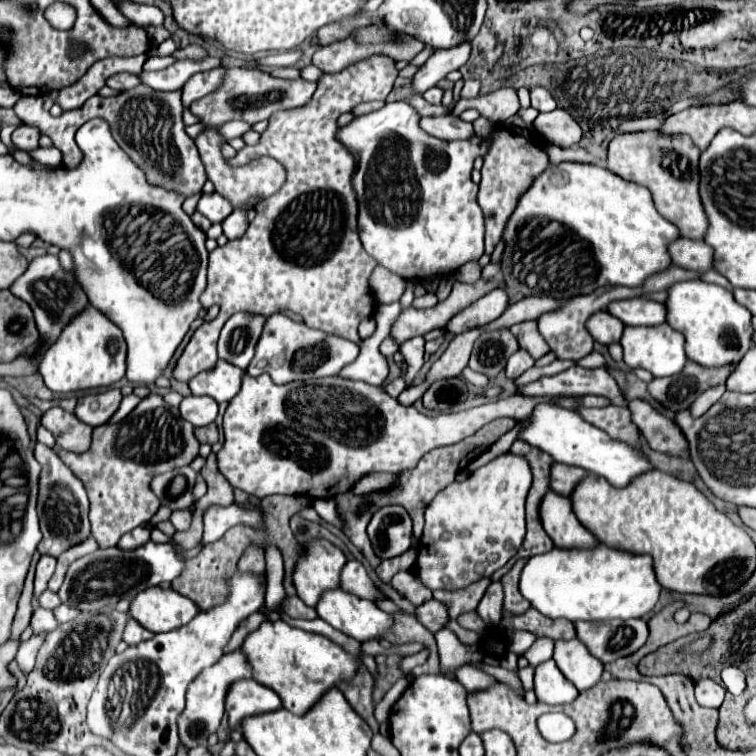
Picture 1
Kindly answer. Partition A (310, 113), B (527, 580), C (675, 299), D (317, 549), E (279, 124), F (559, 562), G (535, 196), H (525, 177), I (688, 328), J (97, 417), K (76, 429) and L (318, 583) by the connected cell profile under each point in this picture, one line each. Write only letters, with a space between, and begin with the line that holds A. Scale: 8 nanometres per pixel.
A E
B F
C I
D L
G
H
J
K

